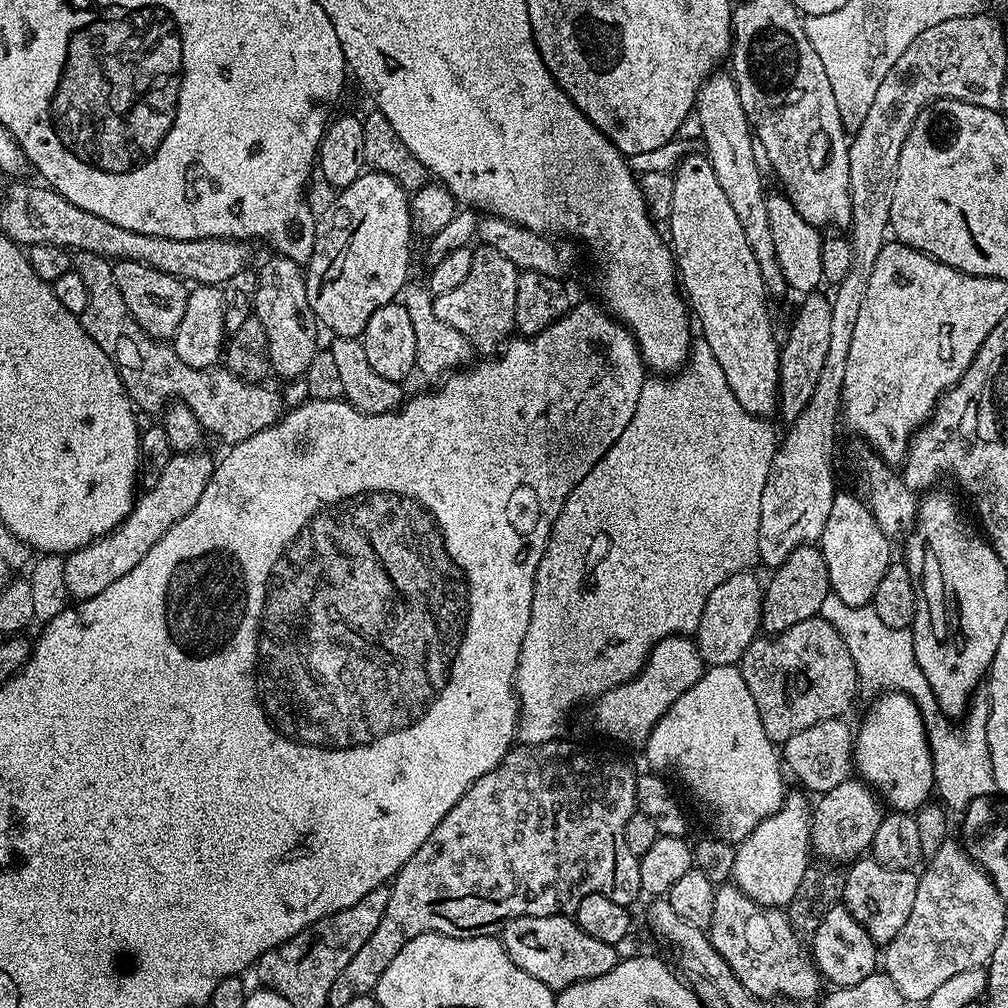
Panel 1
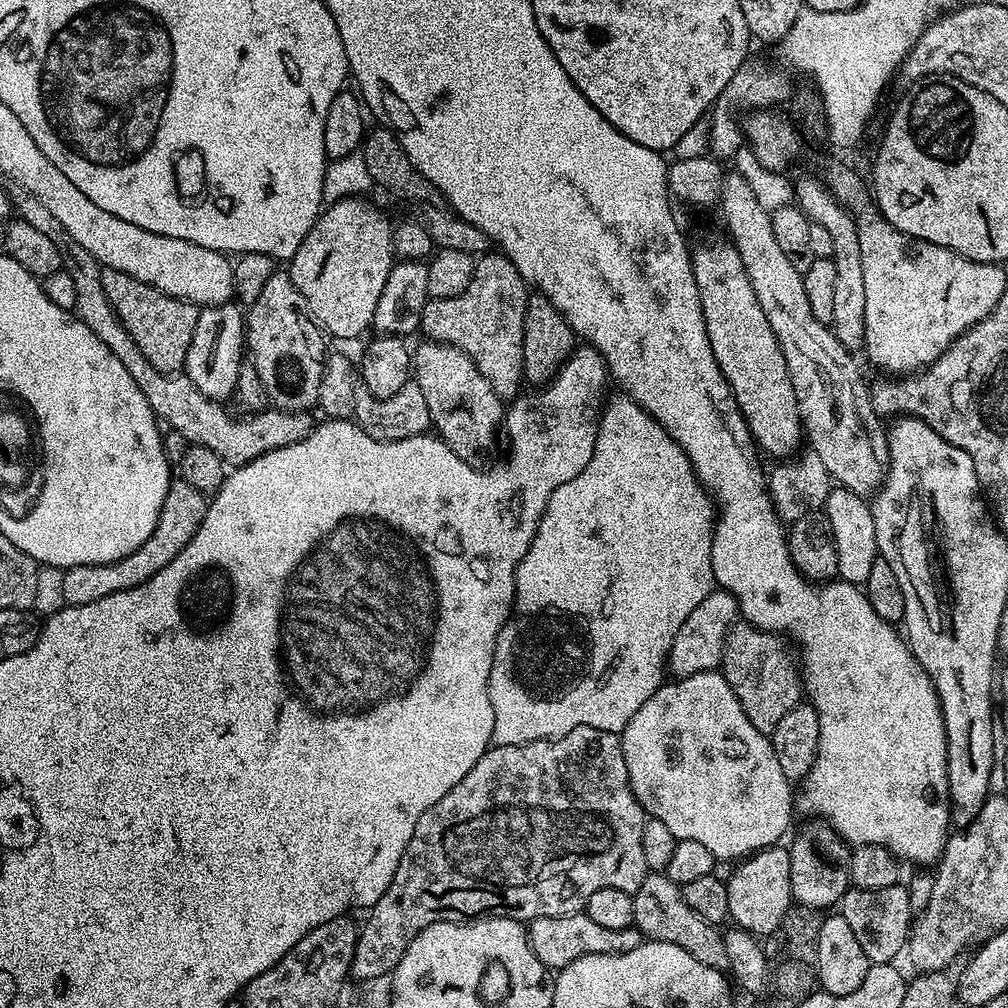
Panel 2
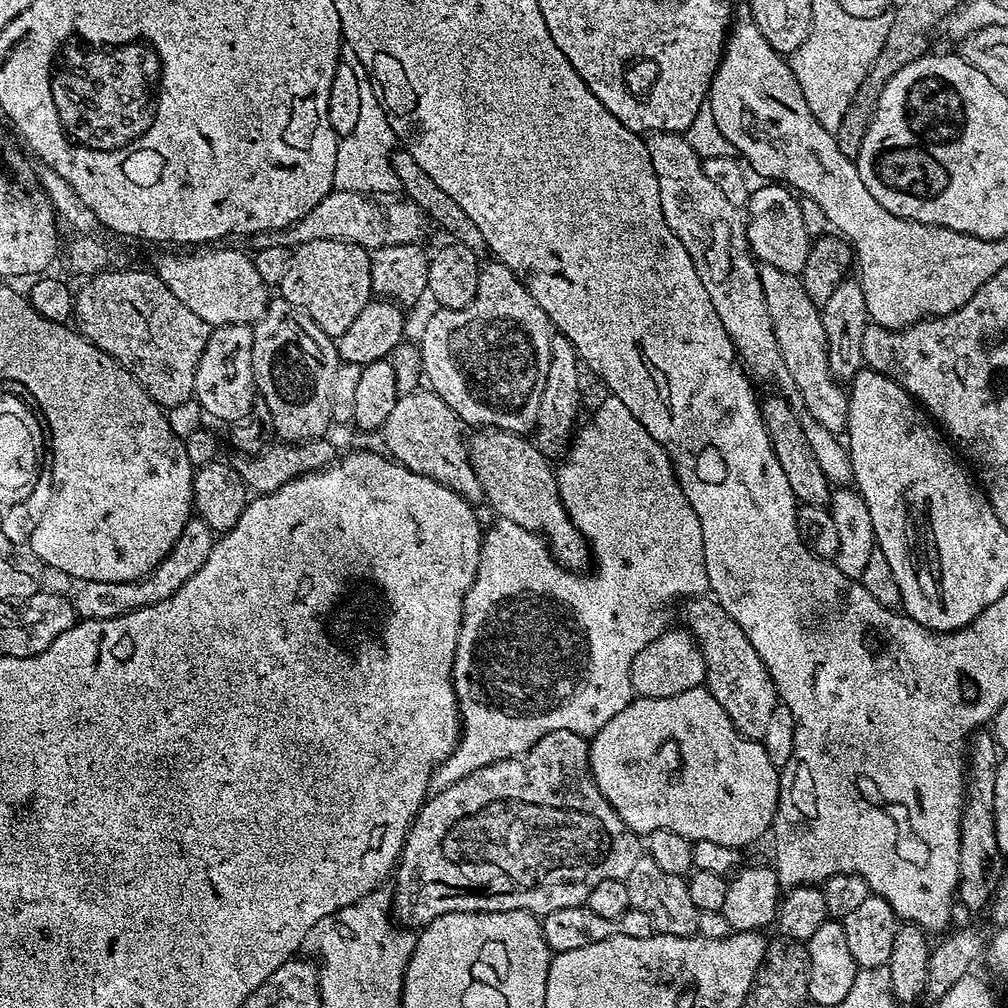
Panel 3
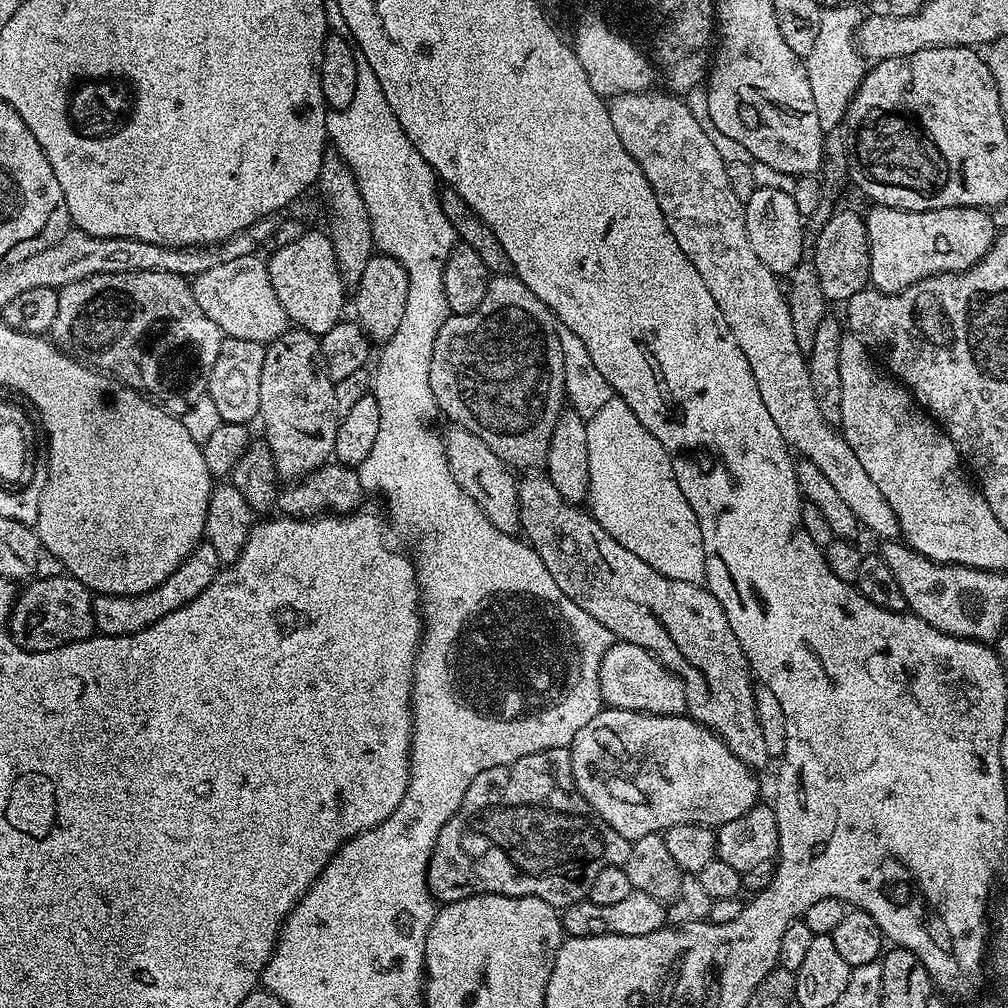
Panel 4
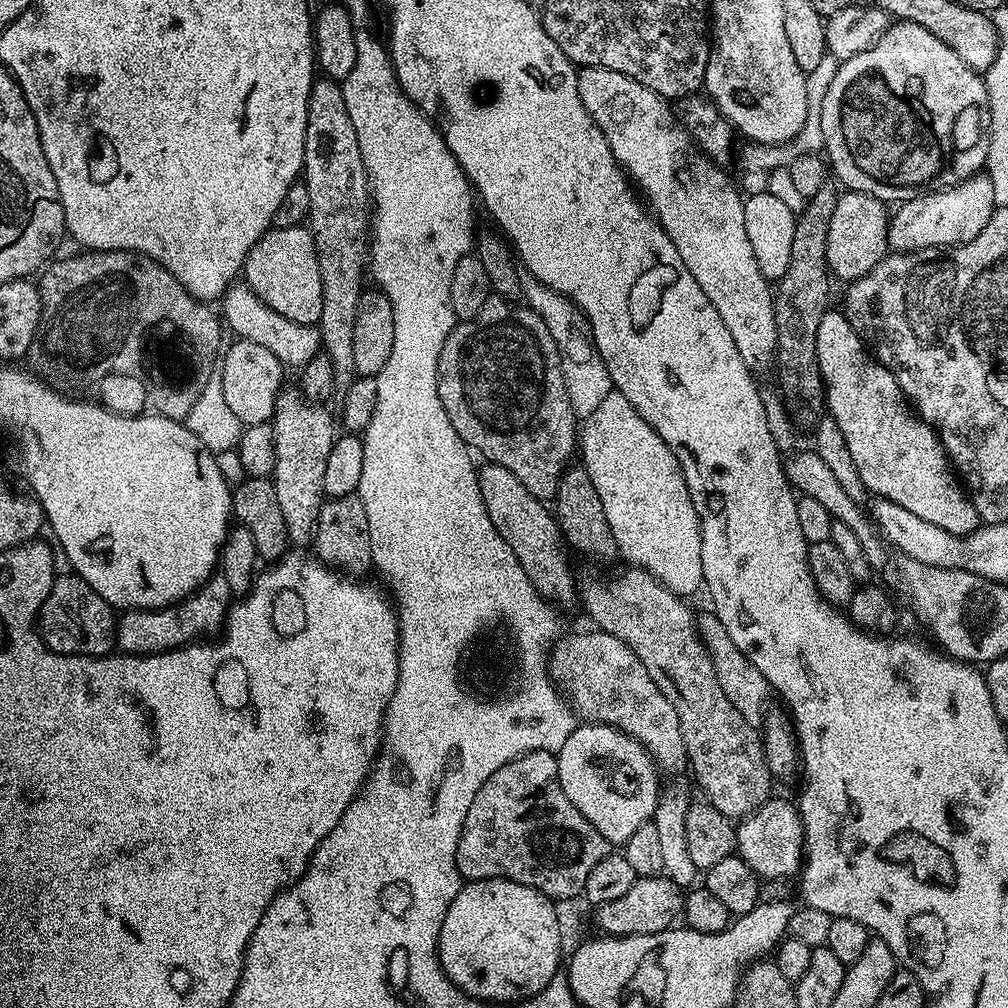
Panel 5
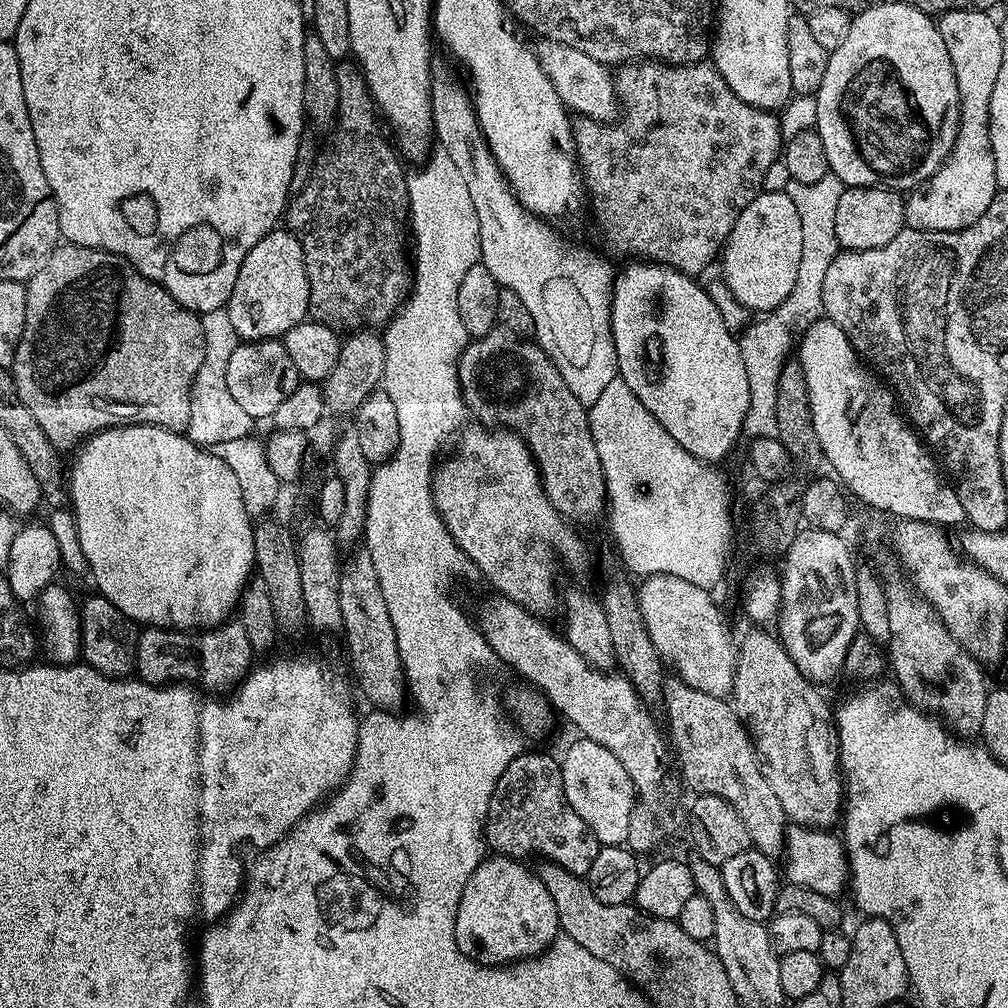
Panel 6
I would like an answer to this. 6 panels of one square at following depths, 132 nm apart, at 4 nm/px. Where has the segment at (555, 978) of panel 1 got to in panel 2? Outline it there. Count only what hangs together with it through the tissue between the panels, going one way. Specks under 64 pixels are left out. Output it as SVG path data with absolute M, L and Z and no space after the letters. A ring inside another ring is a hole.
M584 910L569 912L566 916L543 916L531 921L527 925L527 929L528 941L534 954L538 956L538 962L542 962L545 969L548 970L559 970L570 966L570 962L574 962L586 954L626 954L630 950L634 950L634 946L643 944L646 939L635 926L626 930L610 930L607 926L601 926L598 922L594 922L594 918L590 918L587 911Z

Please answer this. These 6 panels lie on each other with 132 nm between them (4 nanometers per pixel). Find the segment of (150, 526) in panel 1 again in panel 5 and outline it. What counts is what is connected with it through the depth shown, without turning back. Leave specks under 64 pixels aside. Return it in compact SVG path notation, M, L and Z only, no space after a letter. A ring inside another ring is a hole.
M213 574L209 576L208 581L205 584L201 584L196 591L191 592L187 598L184 600L180 600L176 604L171 604L170 606L166 606L165 608L138 608L135 610L124 610L119 613L117 622L116 622L116 643L118 645L119 651L124 654L131 654L134 656L150 656L154 652L168 652L172 648L180 648L184 644L191 644L193 642L199 641L201 638L207 637L209 634L207 632L212 632L215 630L223 629L227 618L228 618L228 610L232 607L234 603L234 597L232 595L232 591L230 590L230 582L226 582L226 578L219 574Z

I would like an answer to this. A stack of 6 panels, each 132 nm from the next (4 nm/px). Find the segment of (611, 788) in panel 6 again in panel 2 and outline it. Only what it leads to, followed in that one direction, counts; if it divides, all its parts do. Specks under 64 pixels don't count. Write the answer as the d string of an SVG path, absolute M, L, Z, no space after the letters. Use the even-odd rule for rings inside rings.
M723 671L690 674L673 679L671 682L665 682L658 690L654 690L654 694L650 694L650 698L646 698L646 703L638 709L638 714L634 714L634 718L630 718L624 731L619 733L630 786L637 802L651 819L664 823L670 829L670 834L674 834L677 840L699 842L702 846L706 846L706 850L710 850L710 854L714 854L720 862L724 860L736 862L751 856L753 852L779 845L783 841L780 839L784 835L785 837L789 835L788 827L792 824L792 816L794 817L794 784L786 778L786 774L782 774L782 766L778 762L778 754L774 754L771 739L760 732L758 726L750 722L750 718L746 718L746 710L742 710L742 702L738 702L738 694L730 690L730 682L726 682Z

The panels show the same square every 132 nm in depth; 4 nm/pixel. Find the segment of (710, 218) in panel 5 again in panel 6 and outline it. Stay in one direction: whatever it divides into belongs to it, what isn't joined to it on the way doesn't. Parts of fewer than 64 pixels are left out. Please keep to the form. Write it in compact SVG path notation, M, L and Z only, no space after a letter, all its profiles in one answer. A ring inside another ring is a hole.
M541 39L539 43L535 45L535 50L540 57L542 70L546 70L550 82L554 82L554 88L558 90L565 108L579 117L588 116L591 120L605 122L615 121L622 105L616 94L613 69L590 58L590 54L582 54L582 50L574 50L574 46L545 39Z

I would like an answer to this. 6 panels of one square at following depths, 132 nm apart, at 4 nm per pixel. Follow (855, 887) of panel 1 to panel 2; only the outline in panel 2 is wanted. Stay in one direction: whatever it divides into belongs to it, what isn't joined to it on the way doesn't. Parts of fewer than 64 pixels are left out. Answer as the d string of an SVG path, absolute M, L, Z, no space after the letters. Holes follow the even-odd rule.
M903 883L886 886L886 890L862 890L849 887L840 899L838 914L846 918L858 946L866 954L869 964L890 964L896 955L905 951L908 934L914 923L914 910L910 906L908 889Z

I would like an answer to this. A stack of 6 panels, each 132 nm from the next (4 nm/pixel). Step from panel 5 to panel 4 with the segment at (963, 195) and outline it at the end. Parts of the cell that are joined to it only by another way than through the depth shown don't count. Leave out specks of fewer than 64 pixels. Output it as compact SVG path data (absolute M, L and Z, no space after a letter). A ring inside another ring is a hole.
M872 204L869 212L863 213L864 225L868 231L868 249L870 250L870 277L871 287L877 288L879 292L901 292L916 284L919 280L924 280L928 276L936 276L940 272L965 272L967 268L974 267L979 260L984 259L984 255L990 250L990 246L998 235L998 225L991 211L982 208L943 208L942 210L902 210L901 208L891 208L885 204Z

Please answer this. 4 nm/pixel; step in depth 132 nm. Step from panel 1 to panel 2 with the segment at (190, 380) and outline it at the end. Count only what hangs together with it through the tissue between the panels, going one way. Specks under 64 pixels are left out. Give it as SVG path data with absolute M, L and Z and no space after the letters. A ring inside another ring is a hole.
M5 179L3 183L3 191L8 194L15 215L30 226L34 226L34 230L46 234L50 242L59 246L63 259L66 261L66 270L74 278L74 287L78 290L75 315L79 316L82 322L86 322L86 326L90 326L90 330L94 330L94 334L98 334L98 338L102 338L102 342L106 342L106 346L110 346L114 354L118 354L118 362L122 362L122 366L126 366L127 372L130 373L130 378L138 382L138 390L146 394L146 402L150 402L152 412L158 418L166 418L172 430L184 435L189 445L206 446L214 450L214 454L218 454L225 465L239 466L249 464L251 460L270 450L278 450L282 446L290 446L294 442L305 440L311 434L314 427L311 411L286 412L282 408L269 406L262 412L244 414L237 418L231 411L230 413L224 412L225 405L221 401L212 400L206 394L202 394L202 390L198 390L186 374L159 372L141 354L134 338L130 338L130 334L116 317L116 311L112 309L102 290L102 274L100 273L102 266L94 258L94 254L78 246L78 242L74 242L70 234L66 234L62 222L58 222L58 218L54 218L52 211L42 206L42 202L38 202L38 198L34 198L34 194L26 190L26 186L18 186L18 182L10 179Z

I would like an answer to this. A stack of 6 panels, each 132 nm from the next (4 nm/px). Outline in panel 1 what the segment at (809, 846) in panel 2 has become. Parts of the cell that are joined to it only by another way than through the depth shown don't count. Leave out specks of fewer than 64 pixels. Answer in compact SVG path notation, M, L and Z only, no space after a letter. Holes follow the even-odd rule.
M849 778L843 780L834 790L823 793L815 801L812 808L812 850L817 857L821 856L824 862L840 862L836 860L855 861L863 857L869 851L874 842L874 834L878 834L878 826L884 820L886 815L885 805L881 797L869 785L865 784L859 778Z

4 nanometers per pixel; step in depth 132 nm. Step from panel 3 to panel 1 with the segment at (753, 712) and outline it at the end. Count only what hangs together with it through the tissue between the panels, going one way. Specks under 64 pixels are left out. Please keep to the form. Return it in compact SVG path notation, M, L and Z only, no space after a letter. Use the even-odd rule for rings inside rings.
M820 615L806 618L806 622L798 622L798 626L792 626L785 632L750 642L738 667L742 678L746 678L746 687L754 698L754 706L758 706L762 730L766 730L766 734L777 746L783 746L787 740L794 738L794 734L809 729L816 722L847 717L847 712L856 700L858 669L854 658L850 650L846 650L842 634L838 634L838 630L834 630L834 626L830 626L830 622L826 622Z

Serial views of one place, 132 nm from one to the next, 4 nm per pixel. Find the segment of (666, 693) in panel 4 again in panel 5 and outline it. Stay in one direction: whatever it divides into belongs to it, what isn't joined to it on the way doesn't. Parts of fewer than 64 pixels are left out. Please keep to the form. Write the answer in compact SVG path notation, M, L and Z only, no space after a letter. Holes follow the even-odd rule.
M599 630L591 631L580 632L577 636L566 637L567 635L565 635L563 638L557 639L554 651L550 656L551 675L554 677L555 683L562 689L572 711L581 721L609 724L630 734L630 738L642 742L642 746L655 760L657 769L663 770L665 773L667 773L666 771L680 772L683 768L685 771L688 755L686 746L682 742L682 726L678 726L678 714L675 712L670 698L666 698L666 694L662 694L662 690L658 690L658 682L654 682L654 678L650 678L646 666L642 666L642 662L638 662L638 654L634 654L634 650L630 650L630 646L626 646L624 640L618 639L614 634L606 634Z

